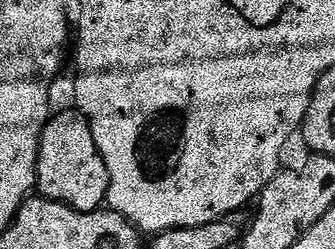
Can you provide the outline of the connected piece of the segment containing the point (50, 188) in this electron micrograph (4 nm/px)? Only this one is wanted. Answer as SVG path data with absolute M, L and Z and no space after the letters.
M71 110L60 111L57 115L55 112L44 126L38 149L35 190L45 199L90 213L101 210L108 198L104 188L106 161L102 161L102 153L98 153L98 145L94 145L94 133L90 133L86 117L79 110Z

